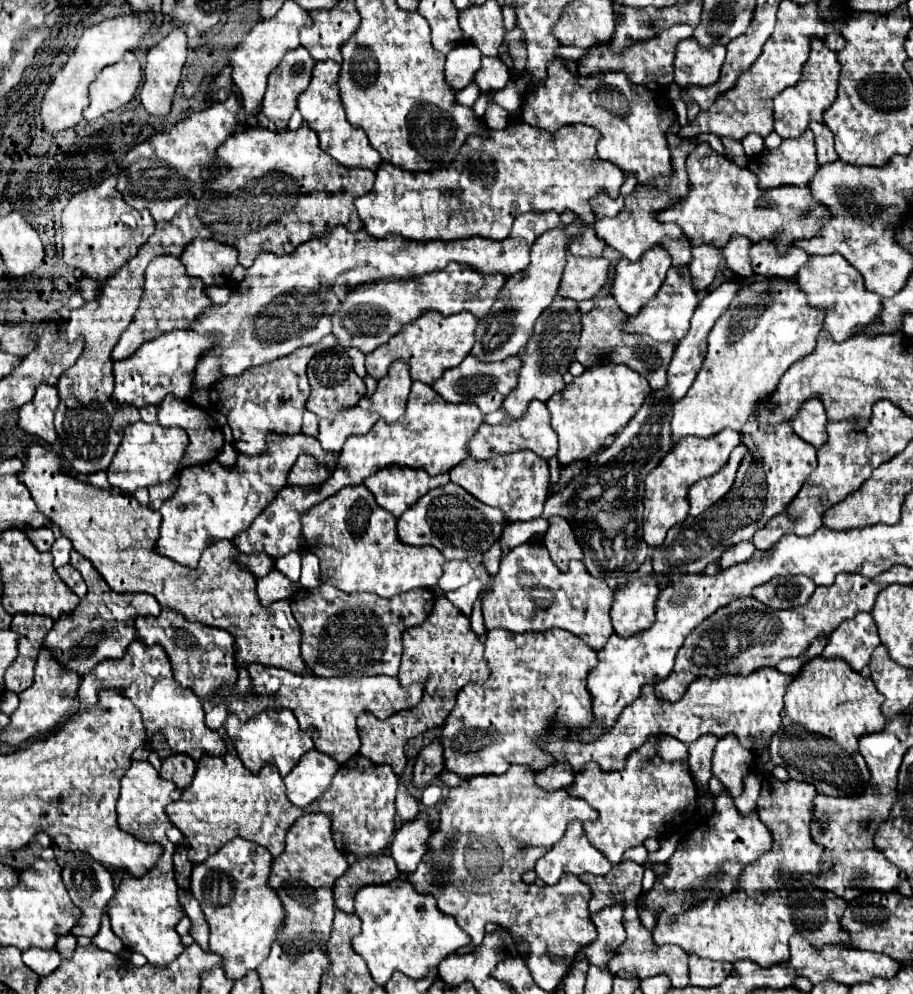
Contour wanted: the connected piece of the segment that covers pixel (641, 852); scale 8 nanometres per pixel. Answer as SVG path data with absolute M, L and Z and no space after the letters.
M634 846L634 848L626 850L624 860L634 860L636 864L644 864L648 860L648 850L644 846Z

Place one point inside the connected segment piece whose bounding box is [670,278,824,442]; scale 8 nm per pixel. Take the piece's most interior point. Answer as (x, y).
(769, 326)

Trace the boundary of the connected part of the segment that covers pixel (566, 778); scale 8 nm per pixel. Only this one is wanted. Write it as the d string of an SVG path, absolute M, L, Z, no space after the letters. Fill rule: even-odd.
M552 764L538 772L536 782L546 790L554 790L554 788L564 788L564 786L572 784L572 780L574 780L572 776L574 776L574 772L568 764Z

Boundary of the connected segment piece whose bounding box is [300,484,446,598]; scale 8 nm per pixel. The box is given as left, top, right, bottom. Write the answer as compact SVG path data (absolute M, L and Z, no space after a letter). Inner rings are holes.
M346 486L332 498L300 516L306 550L320 558L322 582L338 590L374 592L382 598L412 588L432 588L444 574L444 556L434 546L404 546L397 536L397 518L380 508L366 486Z

